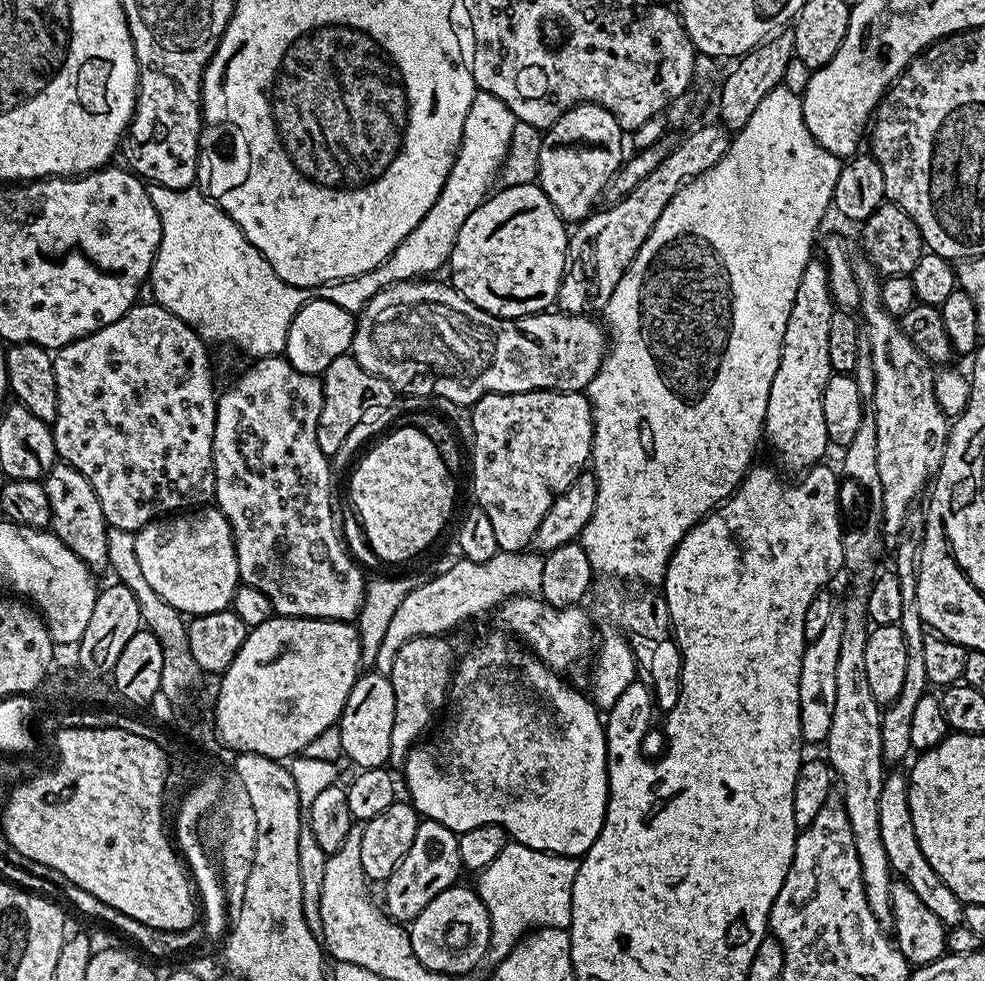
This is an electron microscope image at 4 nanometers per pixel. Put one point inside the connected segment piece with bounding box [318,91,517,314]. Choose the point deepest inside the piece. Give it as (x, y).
(487, 136)

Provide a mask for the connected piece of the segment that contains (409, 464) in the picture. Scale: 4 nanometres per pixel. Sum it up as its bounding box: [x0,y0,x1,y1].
[352,426,456,564]

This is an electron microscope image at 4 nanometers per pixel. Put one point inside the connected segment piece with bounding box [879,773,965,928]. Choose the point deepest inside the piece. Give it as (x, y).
(903, 851)

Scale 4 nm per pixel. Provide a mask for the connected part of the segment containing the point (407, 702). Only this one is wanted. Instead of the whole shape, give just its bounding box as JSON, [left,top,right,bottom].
[390,636,454,761]

